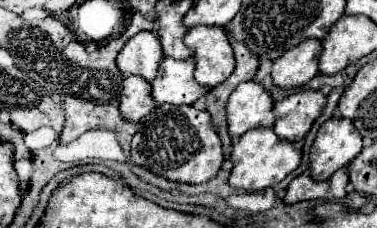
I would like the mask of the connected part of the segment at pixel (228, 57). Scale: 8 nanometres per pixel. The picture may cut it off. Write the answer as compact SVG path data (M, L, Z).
M190 28L184 42L194 50L194 78L202 86L214 88L234 72L234 50L226 28Z

